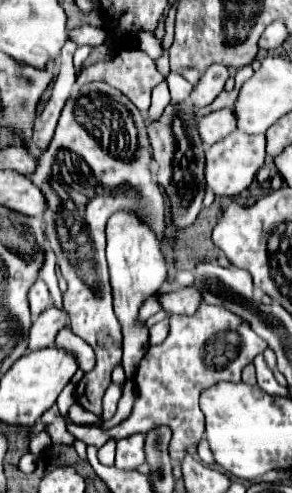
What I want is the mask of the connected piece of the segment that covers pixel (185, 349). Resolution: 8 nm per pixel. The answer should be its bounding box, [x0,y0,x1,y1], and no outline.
[67,304,265,460]

